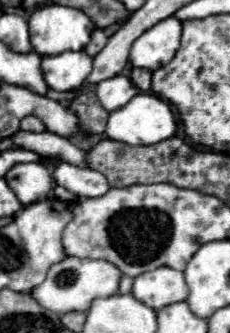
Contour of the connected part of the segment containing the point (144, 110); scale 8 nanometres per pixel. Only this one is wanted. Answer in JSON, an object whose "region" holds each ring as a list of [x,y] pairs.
{"region":[[[136,94],[124,108],[112,112],[108,116],[108,124],[106,124],[106,136],[110,140],[118,140],[130,146],[140,146],[140,144],[156,144],[162,140],[168,140],[176,134],[178,126],[176,126],[176,118],[174,112],[170,110],[168,102],[164,102],[162,98],[158,98],[156,94]]]}

